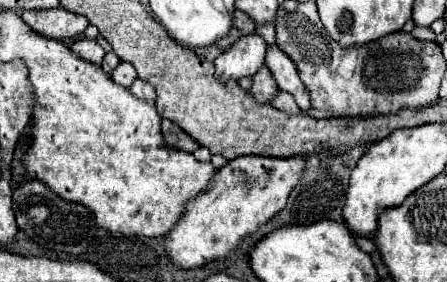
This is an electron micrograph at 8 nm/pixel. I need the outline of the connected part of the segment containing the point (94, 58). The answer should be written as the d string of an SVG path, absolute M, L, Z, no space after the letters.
M80 38L72 44L72 52L76 52L82 60L92 62L94 66L102 66L104 60L104 50L98 46L96 40L88 40L88 38Z

